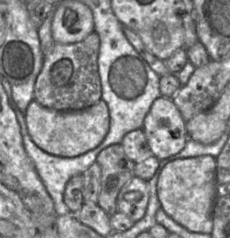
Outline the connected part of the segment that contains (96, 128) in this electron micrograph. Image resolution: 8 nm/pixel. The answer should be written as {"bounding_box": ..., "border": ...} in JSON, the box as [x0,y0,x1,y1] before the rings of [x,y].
{"bounding_box":[25,100,110,157],"border":[[[103,100],[76,112],[59,112],[32,101],[26,109],[25,122],[32,141],[41,150],[54,156],[76,157],[102,143],[110,128],[110,114]]]}

